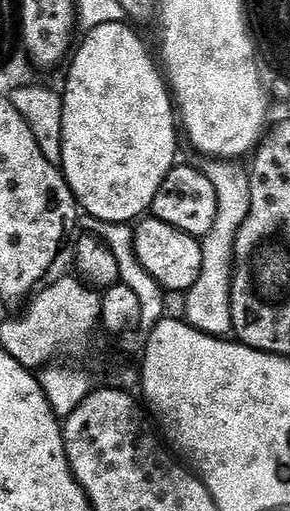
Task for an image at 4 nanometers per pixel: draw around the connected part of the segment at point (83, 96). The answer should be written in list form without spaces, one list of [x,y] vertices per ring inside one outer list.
[[[121,22],[98,25],[96,28],[87,29],[86,36],[88,37],[81,42],[80,49],[76,53],[74,53],[75,51],[71,53],[71,56],[73,55],[72,65],[68,68],[68,81],[64,84],[64,90],[62,89],[64,113],[62,114],[61,158],[58,164],[70,186],[75,203],[79,207],[81,204],[89,212],[93,221],[100,220],[103,223],[127,224],[143,217],[151,209],[166,174],[177,163],[176,132],[178,136],[178,120],[174,115],[174,101],[170,95],[170,89],[153,53],[151,56],[147,46],[140,41],[139,34],[134,29],[127,28],[126,25],[127,23]]]

